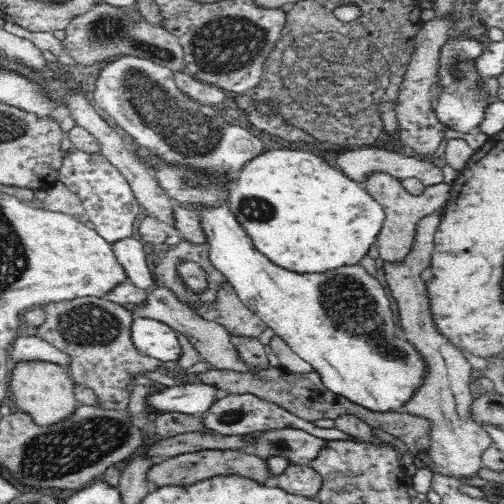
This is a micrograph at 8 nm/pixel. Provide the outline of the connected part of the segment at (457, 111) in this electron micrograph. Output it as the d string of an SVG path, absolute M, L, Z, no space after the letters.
M450 40L444 46L442 58L440 58L440 78L442 84L446 88L446 92L440 96L438 106L434 106L440 122L444 122L446 130L456 130L456 132L464 132L468 134L470 130L480 130L480 124L484 122L484 108L488 106L488 102L484 100L484 96L476 98L478 92L474 90L474 68L470 64L472 58L476 58L482 52L482 44L476 40Z

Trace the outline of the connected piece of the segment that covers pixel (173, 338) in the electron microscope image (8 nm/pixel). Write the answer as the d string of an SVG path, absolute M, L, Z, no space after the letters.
M138 316L132 326L132 342L138 348L140 354L146 354L148 358L156 358L160 362L178 362L184 356L184 348L178 340L178 332L172 330L172 326Z

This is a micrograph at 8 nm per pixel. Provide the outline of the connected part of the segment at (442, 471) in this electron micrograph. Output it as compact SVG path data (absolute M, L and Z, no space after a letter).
M438 206L418 220L412 248L402 260L384 260L384 274L388 280L388 288L392 292L392 298L398 306L396 308L398 322L400 322L404 340L408 340L414 346L416 354L420 356L426 368L426 372L420 376L420 382L414 388L412 398L398 412L424 418L430 424L426 454L432 462L434 476L438 474L462 484L474 478L482 478L482 470L484 470L482 456L492 446L492 438L474 420L474 410L472 410L474 396L470 386L470 374L474 370L464 358L464 354L460 354L452 344L448 344L432 326L432 318L428 314L428 296L420 280L420 274L430 266L430 260L434 254L436 232L444 220L442 210L444 206Z

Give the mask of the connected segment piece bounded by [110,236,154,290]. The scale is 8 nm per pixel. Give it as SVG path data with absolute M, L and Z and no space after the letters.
M126 236L126 238L114 240L110 244L112 244L120 264L126 268L126 272L130 276L130 282L136 284L142 290L148 290L154 280L152 280L152 274L148 270L146 252L142 248L142 242L132 238L132 236Z

